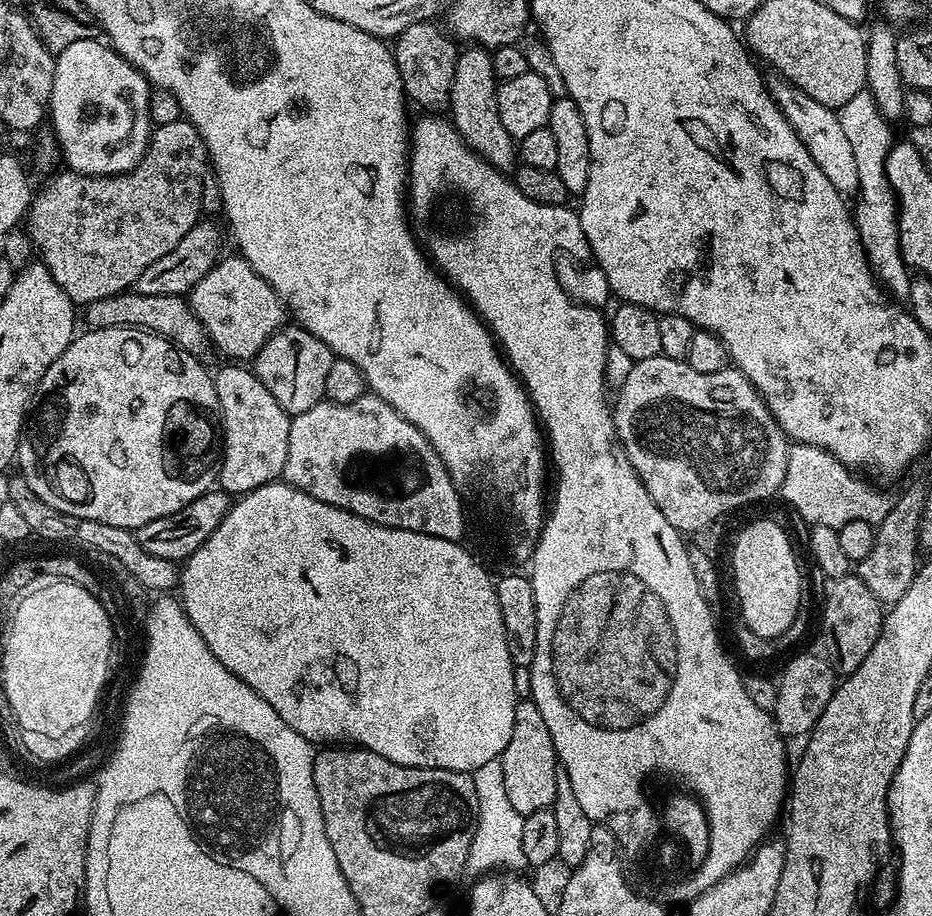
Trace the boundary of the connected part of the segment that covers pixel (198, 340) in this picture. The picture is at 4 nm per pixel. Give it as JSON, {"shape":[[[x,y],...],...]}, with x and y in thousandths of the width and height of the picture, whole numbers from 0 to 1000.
{"shape":[[[138,317],[129,319],[126,323],[102,328],[92,333],[88,341],[95,359],[100,358],[152,358],[166,362],[170,367],[177,367],[189,379],[202,384],[205,389],[214,390],[215,384],[225,380],[223,366],[215,348],[208,343],[205,331],[196,322],[156,322]]]}

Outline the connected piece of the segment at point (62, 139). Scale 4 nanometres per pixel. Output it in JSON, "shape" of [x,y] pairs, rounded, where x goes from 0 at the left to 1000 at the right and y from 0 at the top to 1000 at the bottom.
{"shape":[[[107,41],[78,46],[71,55],[59,58],[60,72],[58,94],[54,103],[52,120],[56,144],[63,169],[78,188],[90,192],[121,192],[144,186],[159,163],[165,143],[161,111],[164,93],[131,59],[120,52],[119,47]]]}

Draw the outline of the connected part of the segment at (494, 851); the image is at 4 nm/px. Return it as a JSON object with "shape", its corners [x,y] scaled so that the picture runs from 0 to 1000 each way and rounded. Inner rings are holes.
{"shape":[[[527,830],[521,832],[521,836],[513,836],[513,841],[505,844],[509,854],[509,862],[513,867],[513,902],[509,910],[509,919],[504,924],[504,932],[502,933],[502,942],[509,949],[516,948],[514,951],[519,954],[527,953],[529,950],[536,950],[542,943],[542,949],[558,950],[563,947],[562,933],[560,932],[560,902],[562,901],[562,892],[556,889],[556,884],[552,884],[552,880],[547,876],[547,871],[543,868],[543,849],[539,849],[539,836],[535,830]]]}

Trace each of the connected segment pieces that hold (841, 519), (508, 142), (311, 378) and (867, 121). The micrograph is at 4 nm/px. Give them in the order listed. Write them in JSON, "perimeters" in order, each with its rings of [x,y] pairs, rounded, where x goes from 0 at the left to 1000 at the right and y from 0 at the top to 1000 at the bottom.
{"perimeters":[[[[851,484],[847,488],[843,521],[836,540],[869,574],[891,574],[899,579],[903,573],[918,568],[939,574],[954,559],[957,546],[955,541],[953,544],[946,536],[931,528],[933,526],[930,523],[925,523],[927,522],[907,510],[884,489]]],[[[502,50],[499,53],[499,57],[497,53],[490,60],[487,72],[487,90],[481,108],[481,118],[485,122],[483,133],[499,157],[508,162],[523,179],[542,190],[548,189],[556,179],[556,157],[543,138],[539,138],[539,129],[534,129],[534,88],[530,81],[528,57],[514,50]]],[[[304,357],[286,371],[283,381],[273,390],[273,405],[305,450],[315,455],[349,436],[351,407],[359,389],[344,370],[338,369],[326,358],[309,357]]],[[[928,98],[916,103],[899,120],[903,143],[916,164],[916,174],[921,184],[921,213],[916,218],[916,239],[927,276],[931,278],[931,288],[940,305],[958,324],[972,325],[976,321],[976,294],[966,276],[966,237],[961,209],[951,194],[951,172],[959,156],[954,128],[945,123],[936,102]]]]}

